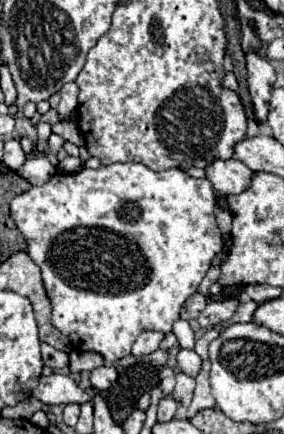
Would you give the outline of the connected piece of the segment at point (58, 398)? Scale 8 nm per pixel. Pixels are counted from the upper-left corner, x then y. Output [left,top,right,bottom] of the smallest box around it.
[33,373,89,405]

